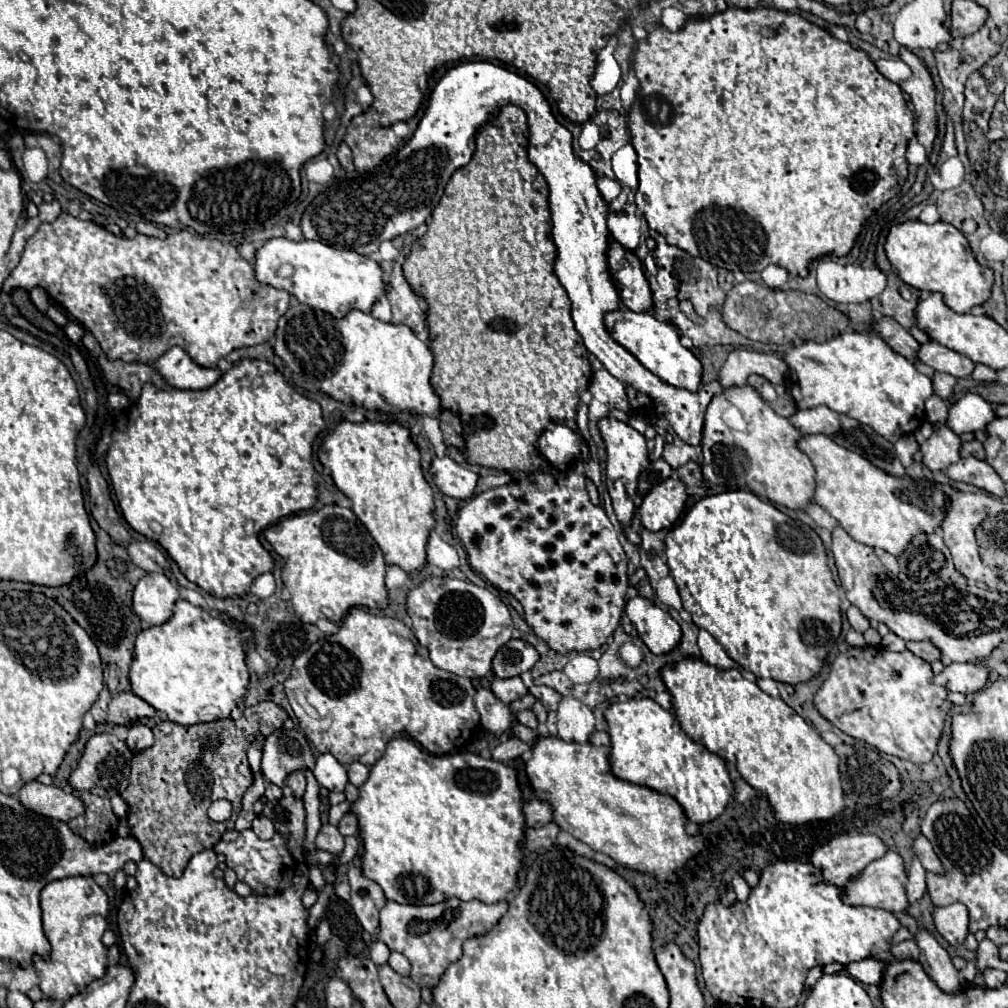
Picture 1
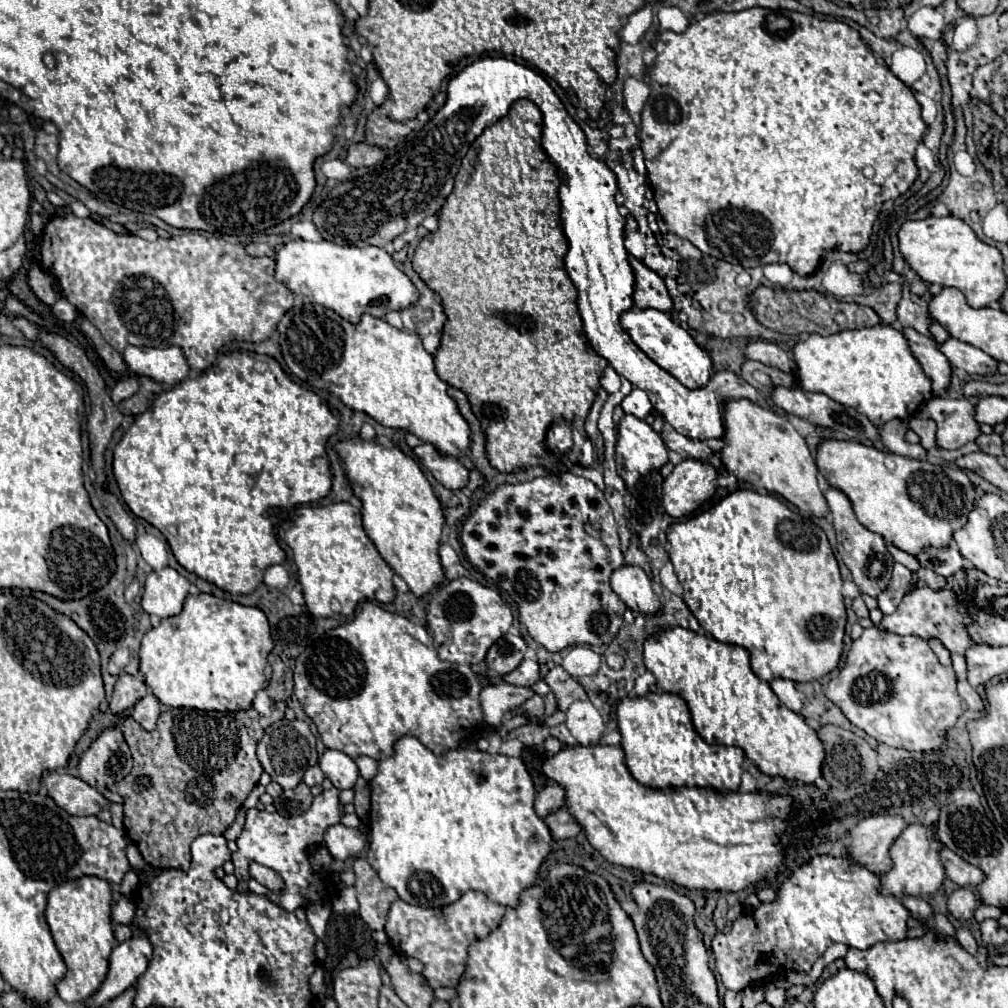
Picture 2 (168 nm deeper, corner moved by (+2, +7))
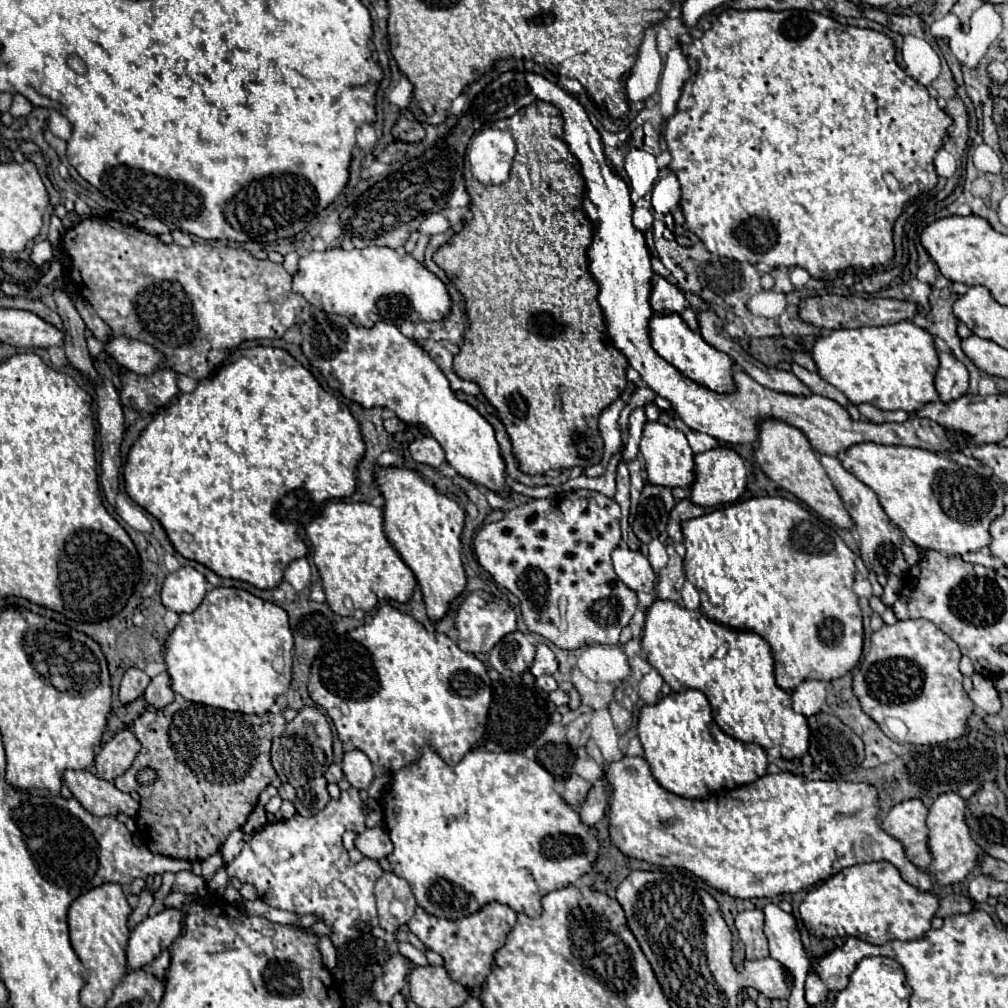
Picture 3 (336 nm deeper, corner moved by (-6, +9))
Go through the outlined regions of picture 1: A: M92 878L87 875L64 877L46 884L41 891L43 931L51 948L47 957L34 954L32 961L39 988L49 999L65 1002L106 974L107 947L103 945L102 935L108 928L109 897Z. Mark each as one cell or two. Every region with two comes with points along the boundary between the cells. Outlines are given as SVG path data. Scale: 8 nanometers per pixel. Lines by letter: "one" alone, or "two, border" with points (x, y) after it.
A: one

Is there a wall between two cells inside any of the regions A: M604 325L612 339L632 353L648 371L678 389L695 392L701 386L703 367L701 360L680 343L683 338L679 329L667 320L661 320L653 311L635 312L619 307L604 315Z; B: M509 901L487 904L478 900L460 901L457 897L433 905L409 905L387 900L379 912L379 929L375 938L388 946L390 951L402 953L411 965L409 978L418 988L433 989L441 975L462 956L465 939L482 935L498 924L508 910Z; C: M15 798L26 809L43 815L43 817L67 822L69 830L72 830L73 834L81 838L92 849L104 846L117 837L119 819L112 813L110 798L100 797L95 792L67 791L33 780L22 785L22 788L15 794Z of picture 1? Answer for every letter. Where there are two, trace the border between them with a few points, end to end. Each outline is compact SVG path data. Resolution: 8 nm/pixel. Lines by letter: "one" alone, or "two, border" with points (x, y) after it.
A: one
B: one
C: two, border (72, 791), (83, 805), (83, 810), (67, 822)

